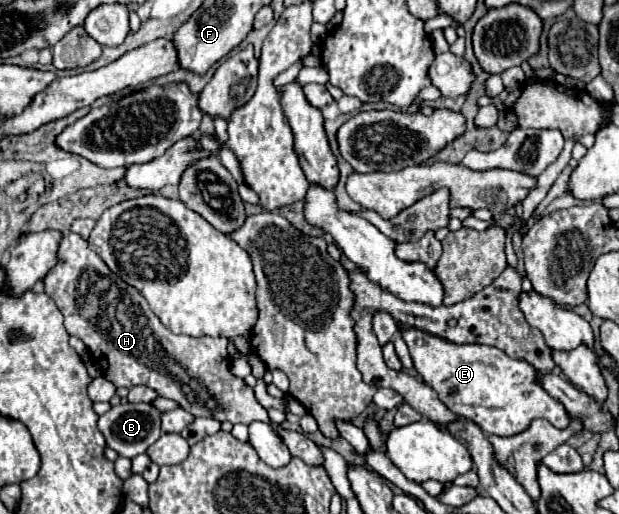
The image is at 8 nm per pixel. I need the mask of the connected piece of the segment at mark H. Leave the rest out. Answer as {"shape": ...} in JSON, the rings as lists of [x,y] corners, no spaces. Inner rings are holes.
{"shape":[[[64,233],[58,247],[58,263],[44,277],[44,293],[54,299],[56,307],[64,315],[64,327],[70,335],[84,341],[90,355],[96,359],[102,375],[114,387],[136,387],[146,385],[160,397],[176,401],[182,409],[194,417],[212,417],[230,423],[268,423],[290,449],[292,457],[302,459],[310,467],[324,467],[322,449],[304,433],[288,431],[270,421],[268,411],[256,401],[254,389],[244,379],[230,373],[228,339],[224,337],[188,337],[176,335],[160,323],[150,309],[148,301],[124,283],[118,275],[114,277],[106,263],[88,247],[88,243],[76,233]],[[84,271],[98,273],[98,281],[84,297],[78,295],[78,281]]]}

